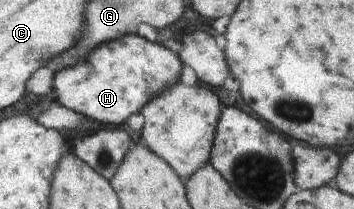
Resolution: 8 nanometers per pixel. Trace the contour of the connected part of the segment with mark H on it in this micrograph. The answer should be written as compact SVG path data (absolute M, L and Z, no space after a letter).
M125 34L125 38L117 38L105 44L99 44L89 52L85 60L75 62L73 66L59 68L53 76L53 92L56 100L61 106L69 110L74 110L81 114L101 122L105 126L119 126L123 124L129 116L141 113L143 106L155 98L163 88L177 84L183 68L179 56L167 49L161 43L149 42L137 34Z

